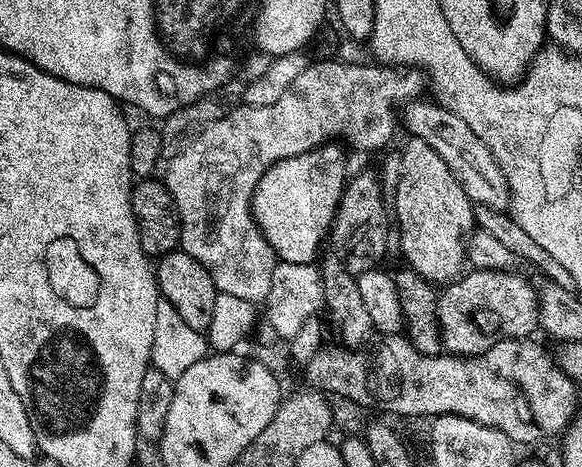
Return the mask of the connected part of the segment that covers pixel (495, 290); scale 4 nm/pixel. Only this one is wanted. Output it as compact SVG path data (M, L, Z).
M473 268L439 290L436 306L440 344L447 352L457 357L476 357L482 351L490 351L503 338L526 337L537 332L540 319L537 286L516 272Z

